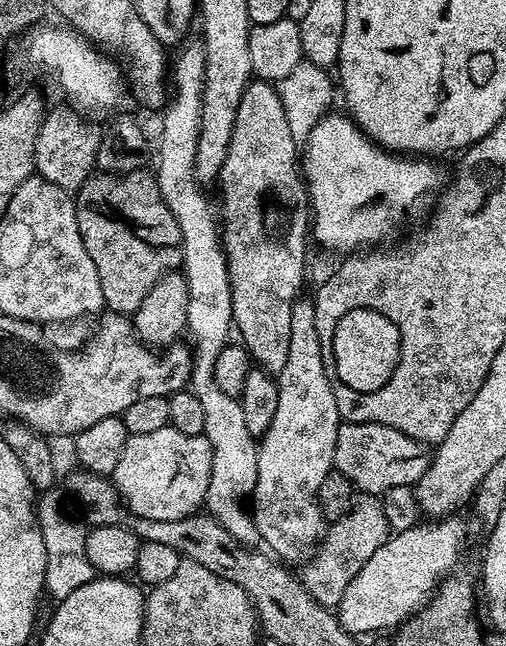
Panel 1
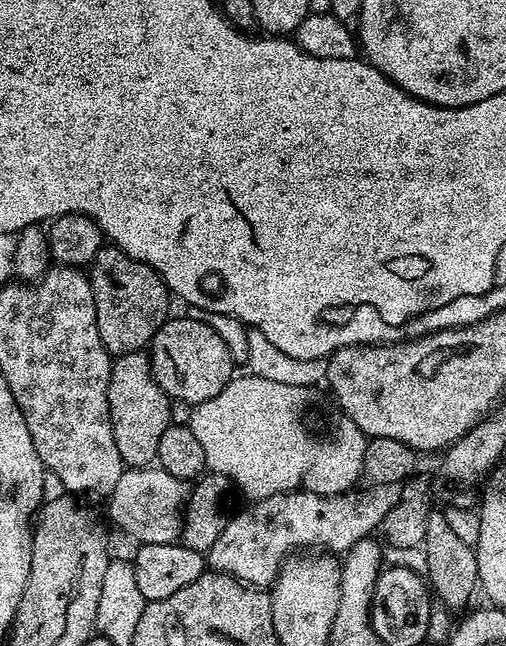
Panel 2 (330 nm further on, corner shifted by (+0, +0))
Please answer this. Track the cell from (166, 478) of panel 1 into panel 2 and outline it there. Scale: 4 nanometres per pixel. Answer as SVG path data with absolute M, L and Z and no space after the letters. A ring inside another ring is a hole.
M159 466L128 468L107 497L108 516L140 544L174 544L184 527L184 509L190 495L187 483Z

